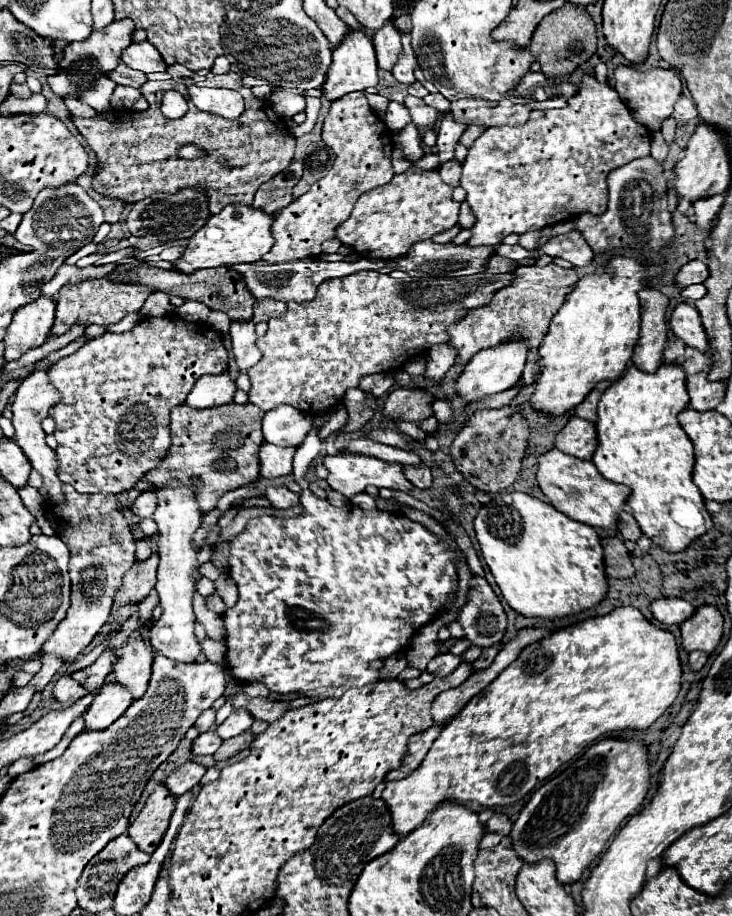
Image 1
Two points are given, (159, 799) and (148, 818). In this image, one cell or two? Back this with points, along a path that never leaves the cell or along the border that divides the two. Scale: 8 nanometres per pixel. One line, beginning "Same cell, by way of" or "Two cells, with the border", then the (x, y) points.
Same cell, by way of (157, 810)

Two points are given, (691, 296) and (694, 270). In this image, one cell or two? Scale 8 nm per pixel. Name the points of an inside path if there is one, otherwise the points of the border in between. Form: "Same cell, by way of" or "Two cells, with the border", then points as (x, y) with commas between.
Two cells, with the border (682, 290), (685, 287), (688, 287), (689, 285), (703, 284)

